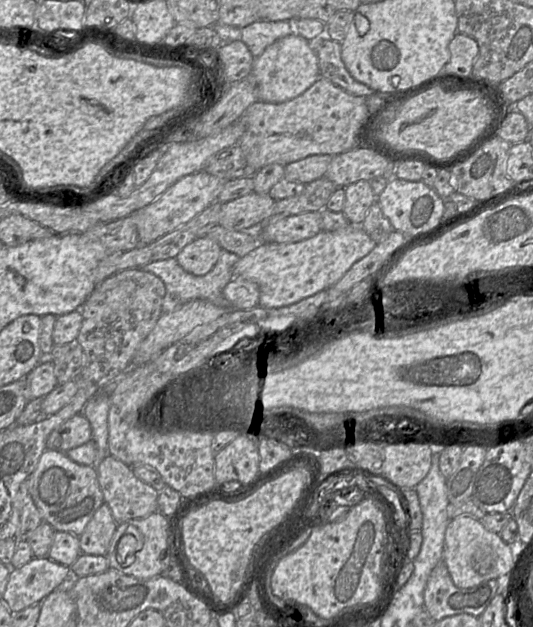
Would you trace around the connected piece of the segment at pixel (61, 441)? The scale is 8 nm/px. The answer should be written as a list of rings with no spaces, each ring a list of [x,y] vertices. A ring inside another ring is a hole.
[[[77,414],[63,423],[49,435],[46,448],[61,452],[81,446],[92,438],[91,425],[82,414]]]

